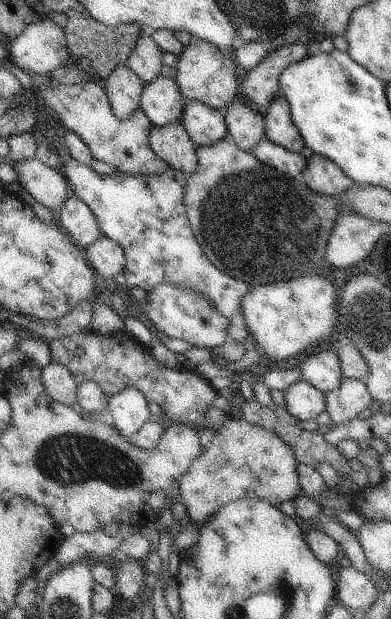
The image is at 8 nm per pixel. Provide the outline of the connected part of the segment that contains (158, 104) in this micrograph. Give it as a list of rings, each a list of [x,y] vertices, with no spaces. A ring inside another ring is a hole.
[[[158,74],[158,77],[143,89],[140,107],[154,126],[180,120],[186,100],[180,93],[175,79]]]

